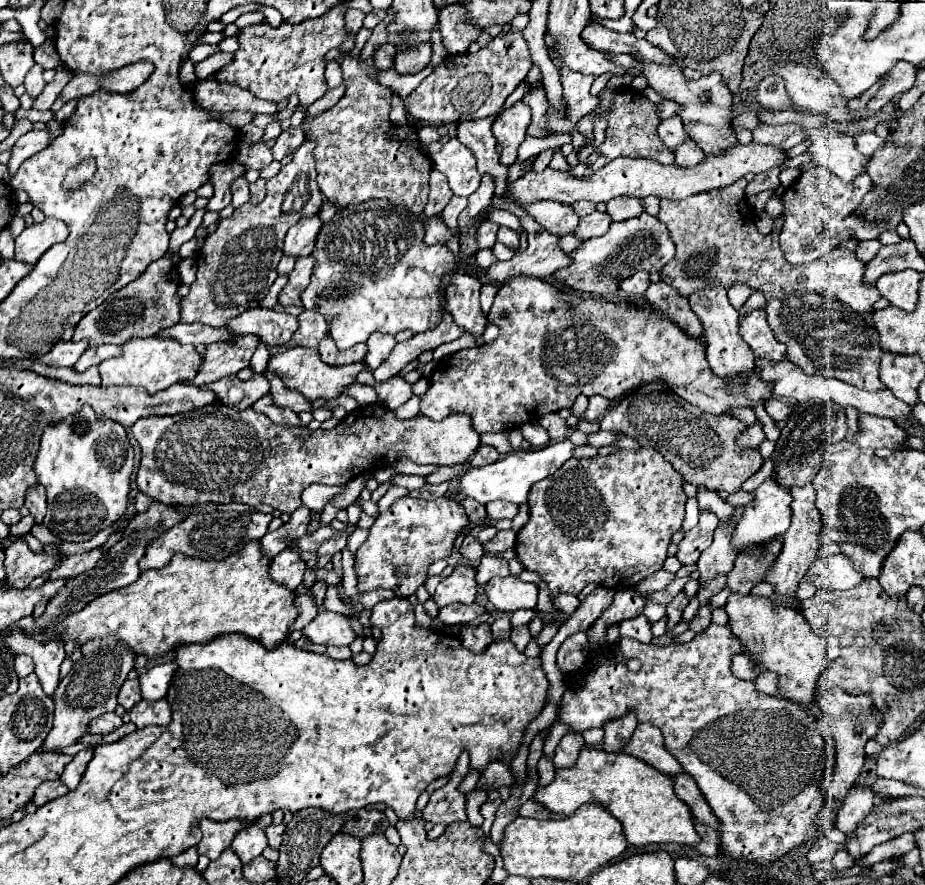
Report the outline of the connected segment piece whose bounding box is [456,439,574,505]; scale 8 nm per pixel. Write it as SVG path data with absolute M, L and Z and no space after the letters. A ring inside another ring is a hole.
M564 439L564 441L554 441L536 451L510 451L492 465L470 467L466 473L462 473L456 479L456 495L464 497L464 499L470 497L470 499L478 501L480 505L486 505L486 503L498 501L498 499L522 505L528 501L528 491L530 491L532 483L542 481L542 479L550 477L552 473L556 473L564 465L564 461L570 459L572 449L574 449L574 445L568 439Z

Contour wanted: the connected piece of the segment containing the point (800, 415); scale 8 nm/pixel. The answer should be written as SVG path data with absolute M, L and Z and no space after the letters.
M808 399L804 403L792 405L792 413L786 419L786 427L780 431L780 439L776 441L776 451L772 453L774 461L774 479L784 489L804 487L812 483L816 473L820 471L822 457L830 441L834 441L836 431L848 431L844 407L834 401L816 401Z

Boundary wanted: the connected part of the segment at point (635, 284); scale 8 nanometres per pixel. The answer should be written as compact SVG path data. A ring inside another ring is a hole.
M636 271L628 279L620 283L620 289L630 297L640 297L650 287L650 273L648 271Z

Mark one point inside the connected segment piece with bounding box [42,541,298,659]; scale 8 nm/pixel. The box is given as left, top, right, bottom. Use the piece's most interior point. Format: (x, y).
(190, 600)

